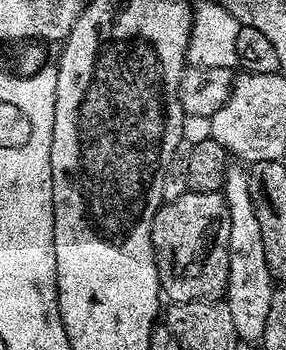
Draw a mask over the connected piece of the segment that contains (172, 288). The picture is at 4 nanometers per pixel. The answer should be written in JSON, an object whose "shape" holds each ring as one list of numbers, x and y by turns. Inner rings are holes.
{"shape":[[189,191,161,205,152,224,152,246,160,291,169,302,223,298,228,291,230,275,230,211,224,202,223,192]]}

